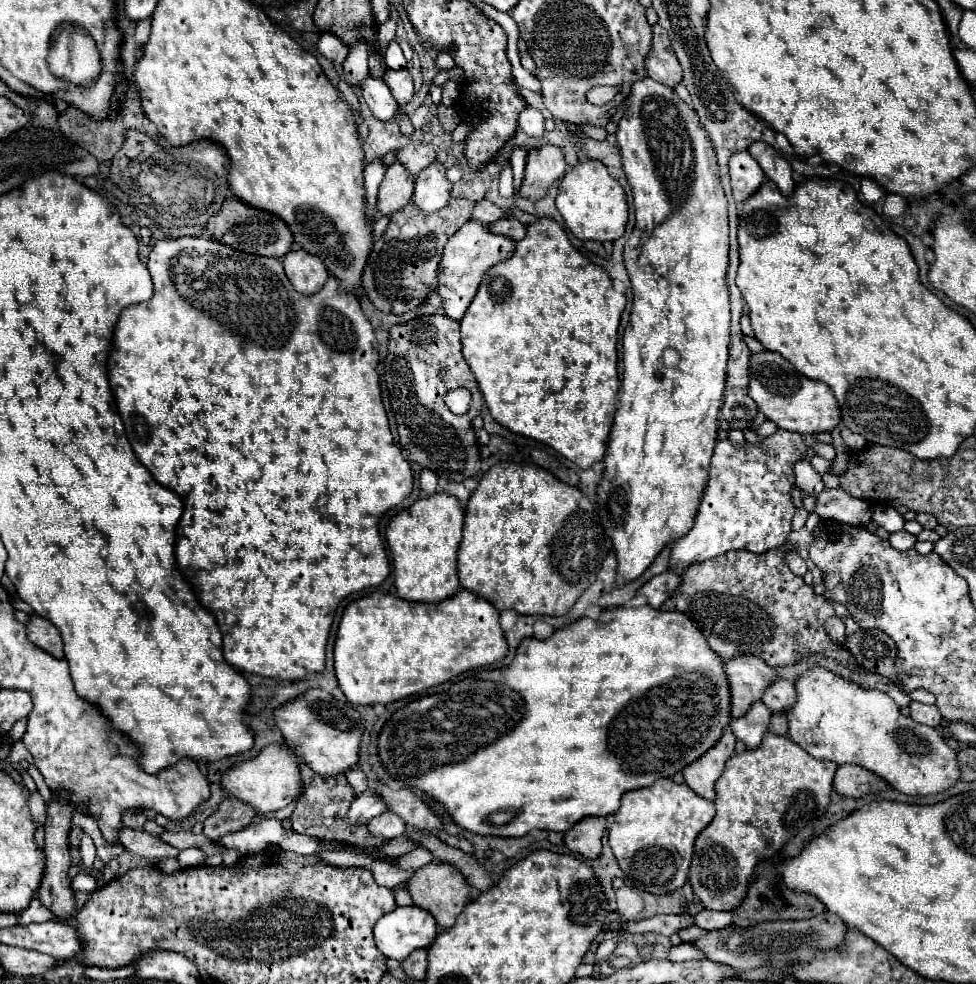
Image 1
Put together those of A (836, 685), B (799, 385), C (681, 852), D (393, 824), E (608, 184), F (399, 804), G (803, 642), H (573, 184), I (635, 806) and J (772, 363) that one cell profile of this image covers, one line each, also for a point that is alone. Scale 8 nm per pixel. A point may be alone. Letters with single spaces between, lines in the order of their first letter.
A
B J
C I
D
E H
F
G

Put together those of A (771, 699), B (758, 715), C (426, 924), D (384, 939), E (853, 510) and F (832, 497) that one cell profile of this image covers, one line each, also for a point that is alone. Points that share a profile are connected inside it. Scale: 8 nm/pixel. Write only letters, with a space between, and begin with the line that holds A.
A
B
C D
E F

